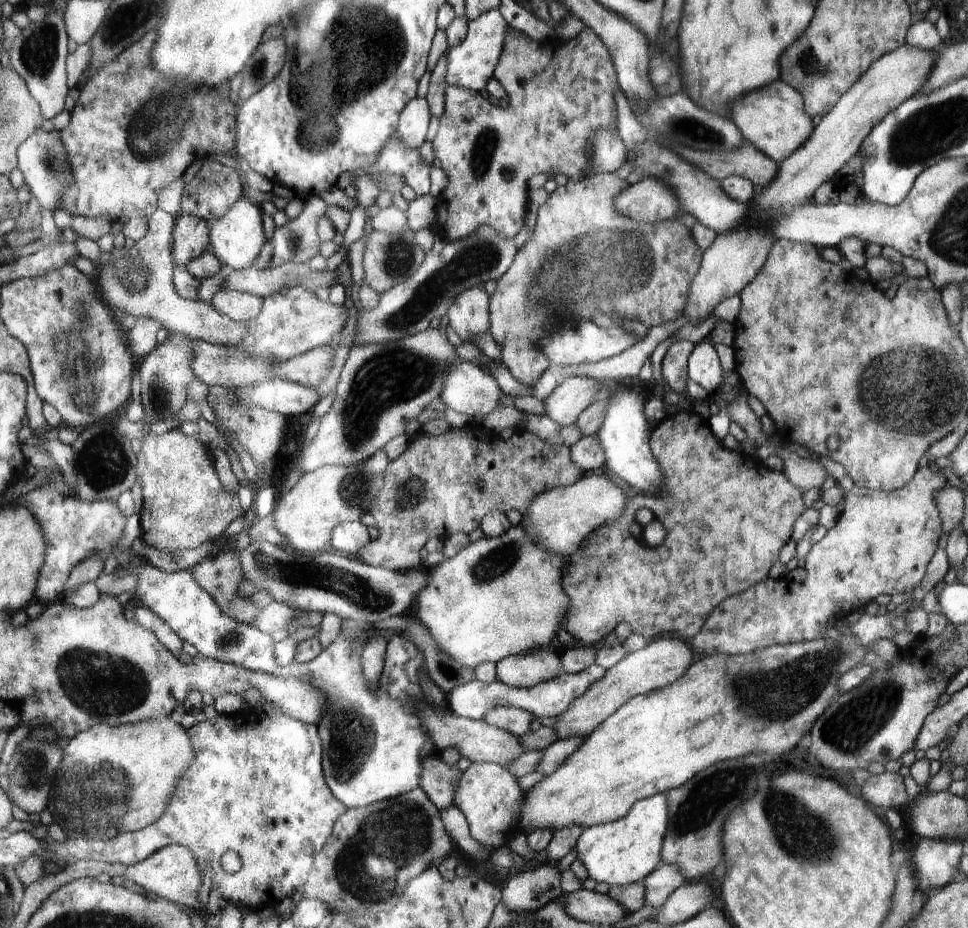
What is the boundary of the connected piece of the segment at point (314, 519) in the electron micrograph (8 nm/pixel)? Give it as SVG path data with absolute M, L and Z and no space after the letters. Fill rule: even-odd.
M324 466L322 470L303 472L296 485L283 496L276 514L275 524L286 536L290 548L304 553L314 554L329 547L333 530L346 520L358 520L358 504L346 504L340 494L340 486L350 467Z

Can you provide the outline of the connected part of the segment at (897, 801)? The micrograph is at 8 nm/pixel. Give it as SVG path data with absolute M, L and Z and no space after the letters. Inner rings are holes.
M890 771L881 775L871 774L862 786L862 792L867 802L880 808L898 810L908 801L902 775Z

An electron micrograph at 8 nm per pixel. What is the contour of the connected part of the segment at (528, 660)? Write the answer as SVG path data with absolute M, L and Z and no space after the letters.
M542 647L531 652L504 657L496 663L497 677L511 687L533 687L565 672L561 651Z

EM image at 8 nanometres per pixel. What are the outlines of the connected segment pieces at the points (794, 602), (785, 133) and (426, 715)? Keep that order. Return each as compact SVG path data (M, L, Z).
M923 463L906 486L893 491L869 489L854 485L850 489L850 492L845 494L843 511L841 512L837 523L830 530L827 530L827 534L822 540L812 545L812 548L806 557L805 569L807 576L805 581L798 584L786 577L781 579L768 578L765 581L752 585L739 595L734 595L723 600L709 614L709 617L705 620L700 632L690 640L689 644L692 651L695 653L695 656L707 657L712 656L715 652L727 655L745 655L769 647L770 645L789 645L792 643L814 640L825 636L826 622L828 622L828 618L832 618L832 616L840 619L847 616L851 611L861 610L861 608L864 609L870 602L874 602L880 594L888 594L888 596L892 596L893 594L898 594L900 592L913 593L914 589L921 586L921 580L926 574L928 563L934 556L934 553L938 550L938 539L944 532L944 528L941 526L941 516L937 505L937 493L940 493L944 486L948 487L950 485L948 479L940 470L941 469L939 468L938 471L933 472L926 463Z
M776 79L770 86L756 90L754 94L744 94L734 102L728 118L734 122L742 138L750 140L752 146L780 164L795 153L813 133L812 118L804 110L801 94L783 80Z
M422 700L417 709L429 731L429 735L438 746L440 751L454 747L460 751L462 757L479 763L496 763L506 767L513 763L515 759L521 757L526 752L520 738L513 735L510 731L498 728L486 721L459 717L452 712L445 710L444 713L438 713L428 702Z

